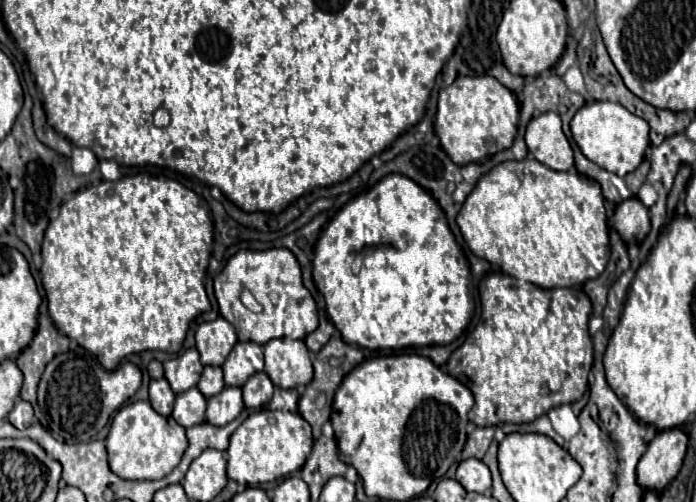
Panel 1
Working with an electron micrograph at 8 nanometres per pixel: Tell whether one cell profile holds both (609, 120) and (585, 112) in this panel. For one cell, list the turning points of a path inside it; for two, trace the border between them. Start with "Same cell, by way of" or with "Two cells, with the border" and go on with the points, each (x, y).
Same cell, by way of (600, 125)

